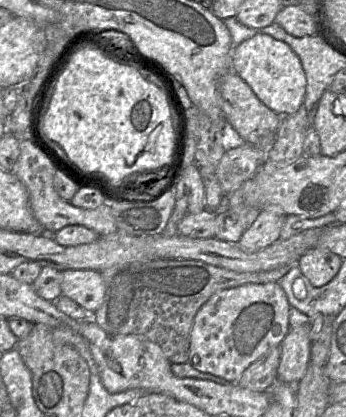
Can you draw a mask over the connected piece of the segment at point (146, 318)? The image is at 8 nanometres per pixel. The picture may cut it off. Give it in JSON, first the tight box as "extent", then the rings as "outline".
{"extent":[92,259,299,364],"outline":[[[152,259],[114,266],[99,272],[105,283],[105,297],[92,319],[109,335],[142,335],[158,344],[169,362],[184,364],[189,359],[194,318],[212,295],[248,284],[278,283],[294,267],[299,267],[298,261],[271,271],[240,273],[183,259]]]}

